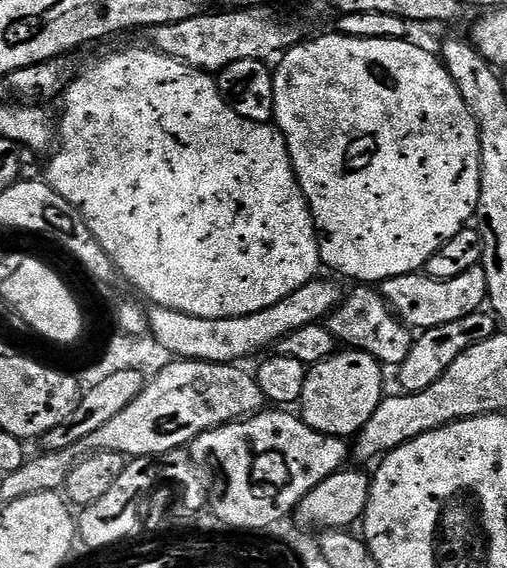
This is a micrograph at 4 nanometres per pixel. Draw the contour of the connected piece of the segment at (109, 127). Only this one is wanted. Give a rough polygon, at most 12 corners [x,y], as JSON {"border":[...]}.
{"border":[[127,47],[67,86],[46,182],[148,304],[320,274],[285,137]]}

